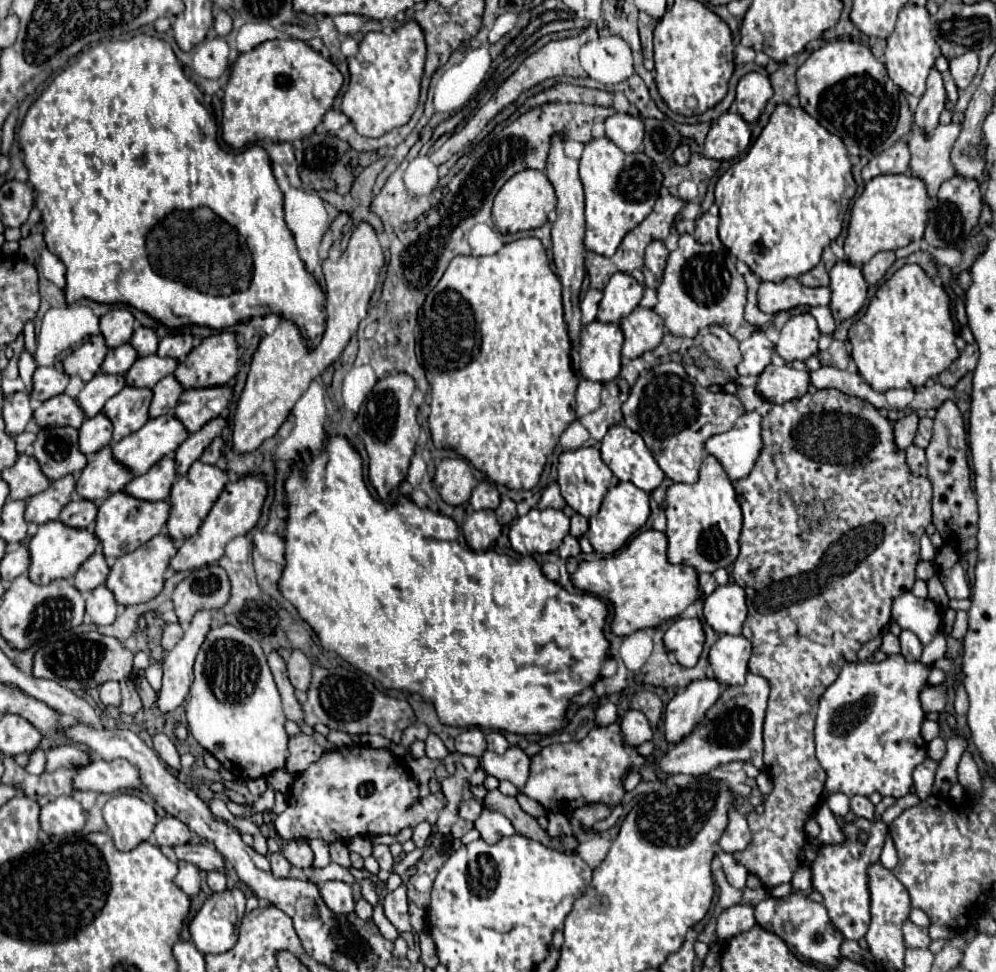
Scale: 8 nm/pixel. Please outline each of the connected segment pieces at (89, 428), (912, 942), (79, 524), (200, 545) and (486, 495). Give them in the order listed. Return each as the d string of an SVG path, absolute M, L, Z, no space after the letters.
M103 413L85 419L79 429L79 451L83 455L97 453L99 449L111 443L111 433L113 433L113 425Z
M909 919L903 923L903 941L905 941L905 947L929 947L931 943L927 927L919 927Z
M73 499L59 515L59 521L67 527L75 529L87 529L97 517L97 505L89 503L85 499Z
M247 475L247 477L235 479L233 483L229 483L219 495L219 499L215 501L213 509L209 511L199 531L193 537L185 539L183 545L179 545L177 555L169 561L169 567L173 571L191 571L191 569L199 569L203 565L219 561L223 557L227 541L239 535L247 535L247 531L251 531L257 525L265 495L267 495L267 485L259 475Z
M491 481L479 483L473 489L471 505L473 505L473 509L497 509L497 505L499 505L499 491L497 491L495 483L491 483Z

